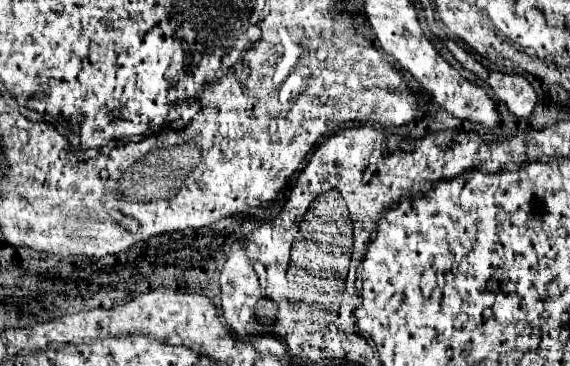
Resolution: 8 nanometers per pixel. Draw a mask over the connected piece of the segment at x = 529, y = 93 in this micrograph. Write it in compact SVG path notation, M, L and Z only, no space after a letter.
M492 73L492 75L482 75L482 81L486 81L496 97L506 103L506 107L516 115L516 117L528 117L532 109L536 107L536 93L528 79L522 75L504 75L504 73Z

